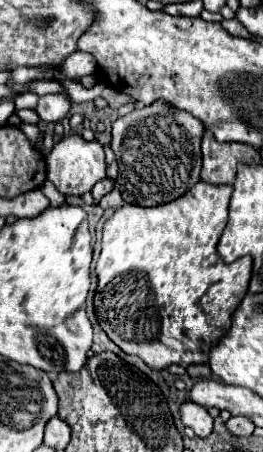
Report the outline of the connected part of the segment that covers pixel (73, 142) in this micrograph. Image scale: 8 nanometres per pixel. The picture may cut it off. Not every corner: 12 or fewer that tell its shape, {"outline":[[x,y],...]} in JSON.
{"outline":[[80,134],[46,158],[48,180],[82,196],[106,178],[104,148]]}

